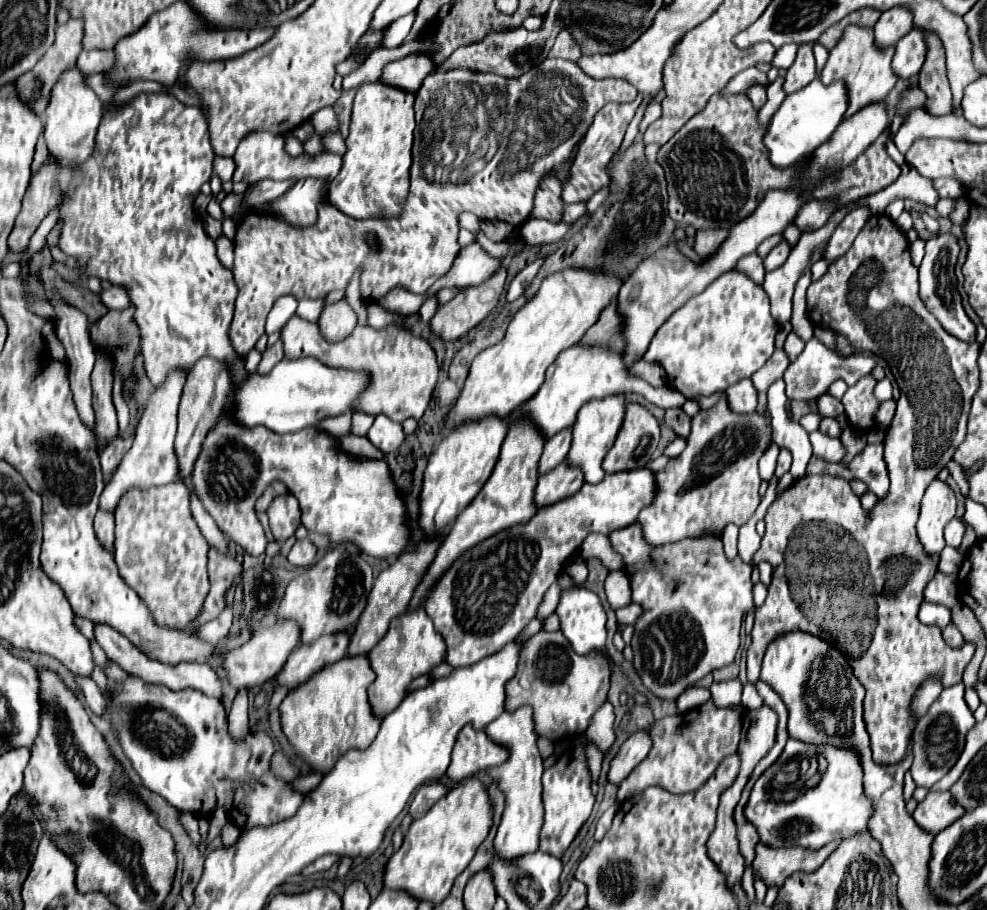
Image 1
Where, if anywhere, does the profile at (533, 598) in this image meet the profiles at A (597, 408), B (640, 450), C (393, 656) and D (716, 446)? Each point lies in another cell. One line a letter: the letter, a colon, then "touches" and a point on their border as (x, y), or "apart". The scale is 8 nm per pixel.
A: touches (596, 482)
B: touches (625, 469)
C: touches (437, 632)
D: touches (651, 501)

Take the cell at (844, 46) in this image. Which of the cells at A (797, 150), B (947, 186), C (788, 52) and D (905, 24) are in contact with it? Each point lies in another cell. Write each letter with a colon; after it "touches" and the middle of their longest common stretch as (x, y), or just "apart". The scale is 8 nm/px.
A: touches (845, 90)
B: apart
C: apart
D: touches (877, 45)

